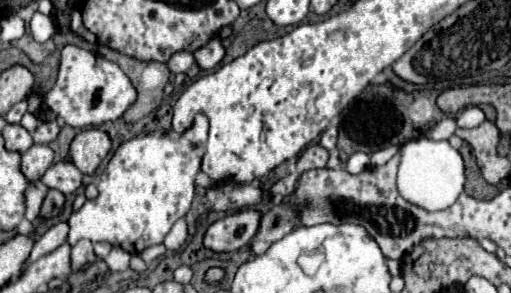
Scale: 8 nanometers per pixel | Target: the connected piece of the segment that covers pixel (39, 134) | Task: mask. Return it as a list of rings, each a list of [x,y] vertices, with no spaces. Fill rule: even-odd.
[[[44,121],[34,131],[34,141],[36,143],[52,143],[58,137],[58,133],[60,133],[60,127],[56,121]]]

